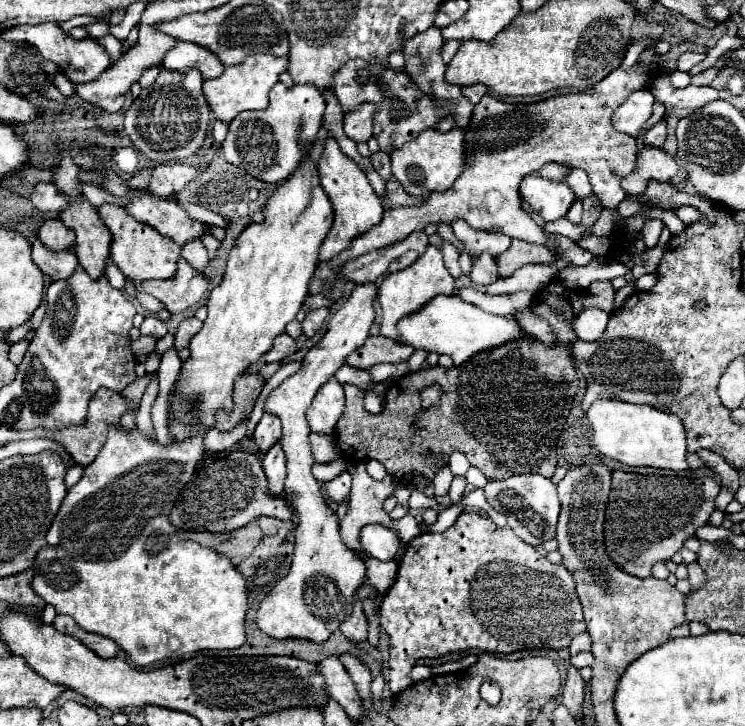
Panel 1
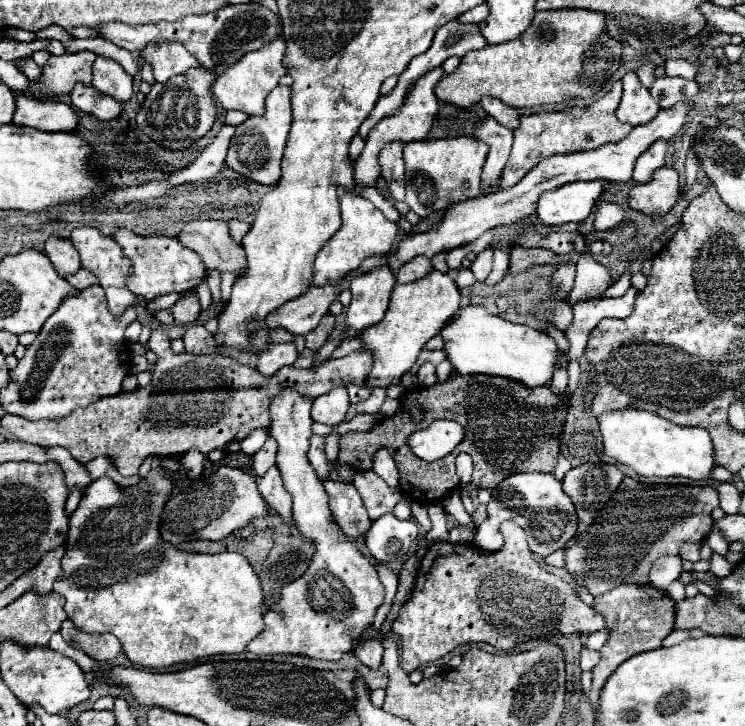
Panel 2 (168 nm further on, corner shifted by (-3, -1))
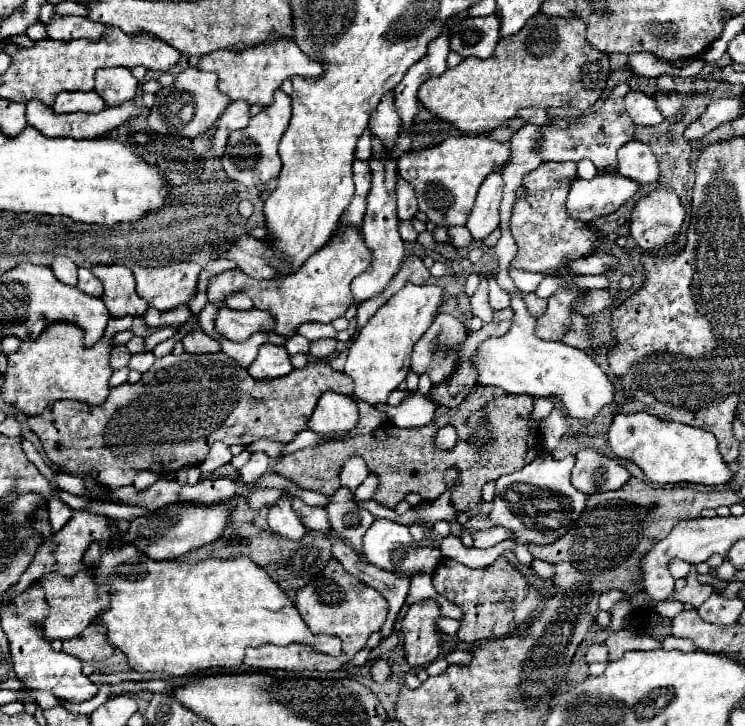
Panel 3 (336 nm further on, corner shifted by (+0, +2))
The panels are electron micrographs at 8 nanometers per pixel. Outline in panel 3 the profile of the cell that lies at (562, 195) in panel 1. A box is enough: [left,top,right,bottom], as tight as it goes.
[568,174,640,222]

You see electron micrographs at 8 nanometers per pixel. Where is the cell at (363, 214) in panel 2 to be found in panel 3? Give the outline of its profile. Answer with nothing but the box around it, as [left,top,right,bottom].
[208,228,372,338]

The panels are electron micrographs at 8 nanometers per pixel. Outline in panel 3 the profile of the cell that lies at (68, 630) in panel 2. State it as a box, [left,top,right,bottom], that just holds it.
[62,624,114,660]

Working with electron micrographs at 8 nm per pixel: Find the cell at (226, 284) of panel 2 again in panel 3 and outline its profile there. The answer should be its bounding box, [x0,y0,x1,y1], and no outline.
[226,292,254,310]

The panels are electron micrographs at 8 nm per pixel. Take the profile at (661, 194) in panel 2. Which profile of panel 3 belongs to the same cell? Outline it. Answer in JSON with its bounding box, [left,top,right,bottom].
[630,186,684,250]

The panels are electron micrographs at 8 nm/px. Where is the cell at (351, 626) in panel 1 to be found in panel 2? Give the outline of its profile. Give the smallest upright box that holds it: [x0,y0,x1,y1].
[353,639,383,669]

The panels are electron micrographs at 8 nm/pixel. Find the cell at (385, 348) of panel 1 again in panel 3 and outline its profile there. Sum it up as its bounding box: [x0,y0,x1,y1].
[28,352,352,490]

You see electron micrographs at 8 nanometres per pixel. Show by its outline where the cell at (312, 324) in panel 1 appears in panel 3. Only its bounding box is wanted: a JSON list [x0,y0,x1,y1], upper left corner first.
[310,340,336,360]

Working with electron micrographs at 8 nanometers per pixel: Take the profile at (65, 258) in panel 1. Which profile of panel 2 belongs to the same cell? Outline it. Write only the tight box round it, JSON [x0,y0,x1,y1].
[67,267,93,289]

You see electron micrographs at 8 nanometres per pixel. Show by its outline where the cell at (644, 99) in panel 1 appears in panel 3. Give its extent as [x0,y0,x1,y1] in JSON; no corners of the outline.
[624,92,664,124]

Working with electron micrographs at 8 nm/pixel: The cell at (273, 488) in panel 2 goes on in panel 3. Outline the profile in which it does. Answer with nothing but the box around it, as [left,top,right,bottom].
[268,498,306,540]

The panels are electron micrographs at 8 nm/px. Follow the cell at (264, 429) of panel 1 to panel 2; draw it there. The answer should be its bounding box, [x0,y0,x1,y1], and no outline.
[253,439,277,477]

